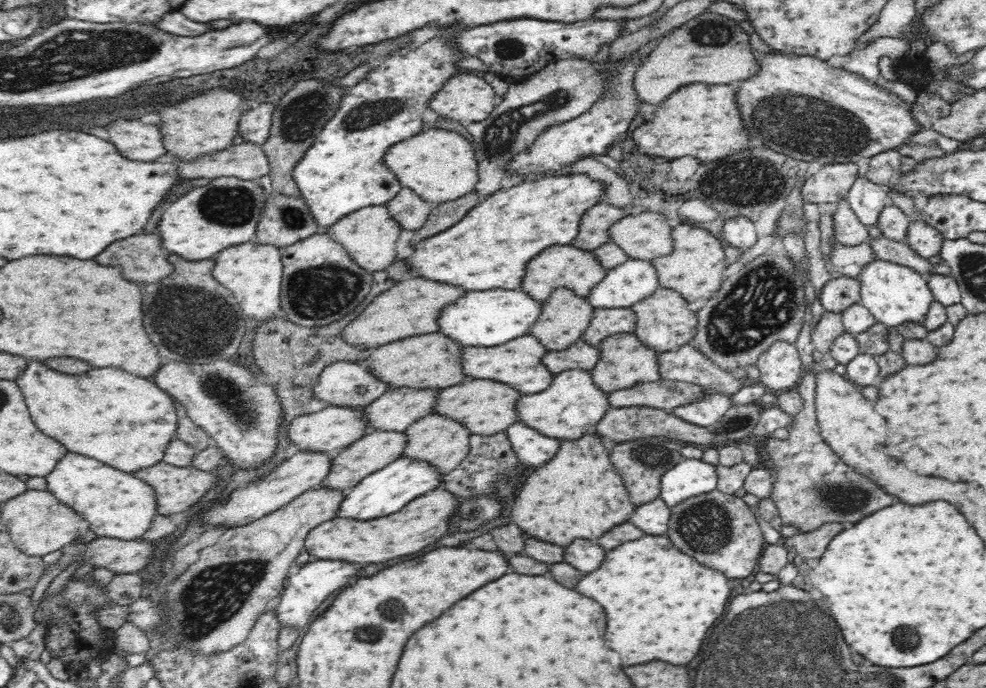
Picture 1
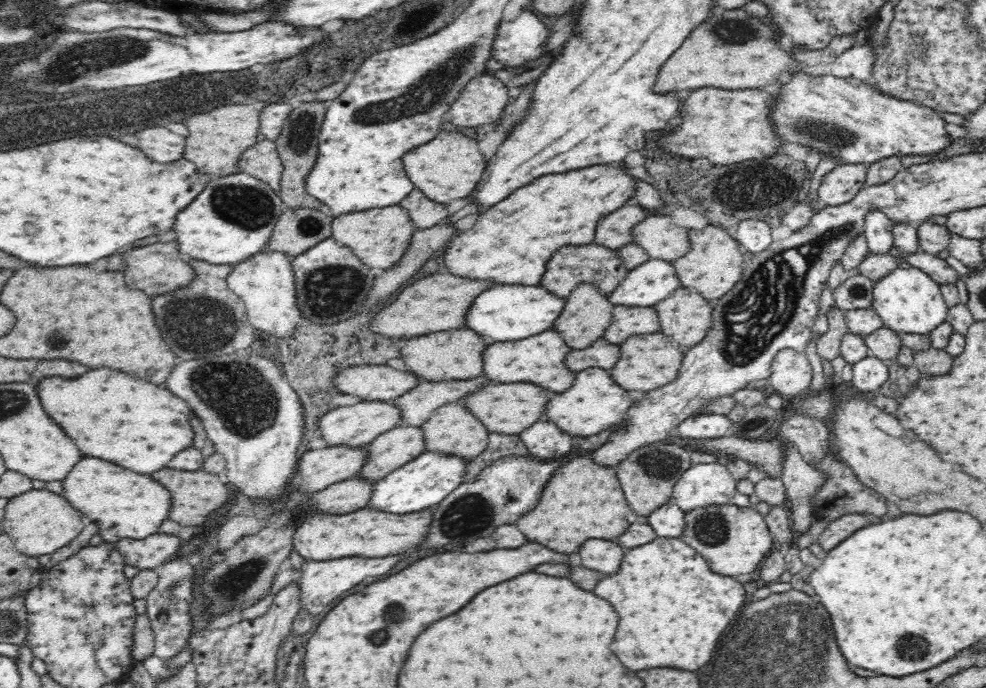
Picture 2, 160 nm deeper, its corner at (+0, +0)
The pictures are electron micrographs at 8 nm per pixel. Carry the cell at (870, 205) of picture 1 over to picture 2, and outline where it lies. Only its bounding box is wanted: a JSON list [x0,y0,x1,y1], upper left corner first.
[865,211,894,255]

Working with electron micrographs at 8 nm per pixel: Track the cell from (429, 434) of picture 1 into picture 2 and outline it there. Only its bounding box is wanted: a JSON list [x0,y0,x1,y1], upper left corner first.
[421,400,490,461]

